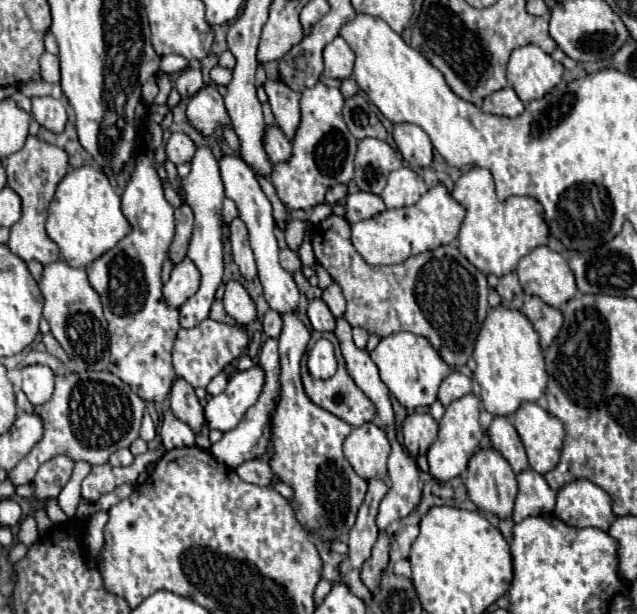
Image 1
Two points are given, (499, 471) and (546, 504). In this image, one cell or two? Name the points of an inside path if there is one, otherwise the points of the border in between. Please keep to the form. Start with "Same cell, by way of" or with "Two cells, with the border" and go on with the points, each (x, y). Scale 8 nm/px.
Two cells, with the border (512, 518), (515, 500), (518, 494), (518, 482), (516, 479), (516, 475)

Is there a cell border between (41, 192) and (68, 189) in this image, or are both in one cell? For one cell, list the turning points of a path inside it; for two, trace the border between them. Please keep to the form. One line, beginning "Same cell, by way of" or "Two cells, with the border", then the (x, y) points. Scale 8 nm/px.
Two cells, with the border (62, 259), (59, 247), (49, 238), (46, 231), (47, 210), (51, 200), (54, 198), (59, 182), (63, 180), (71, 168)

